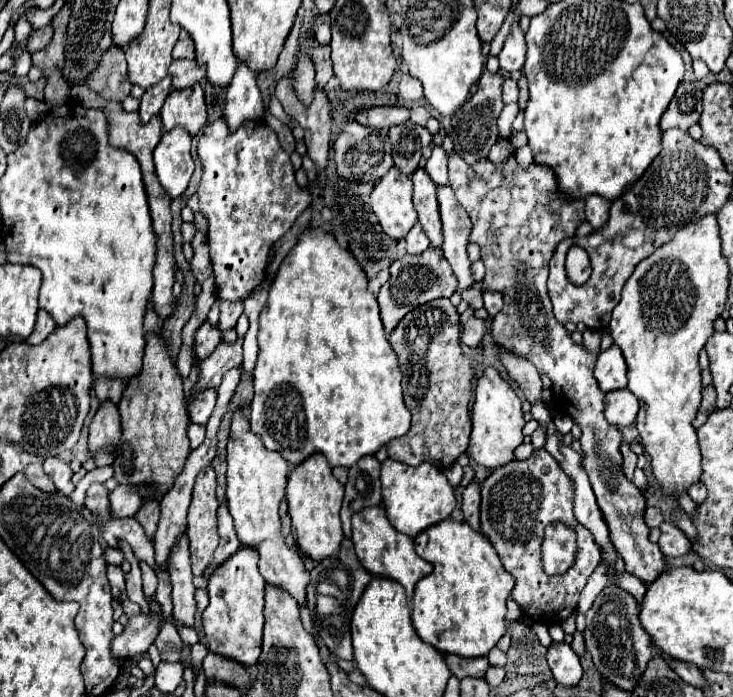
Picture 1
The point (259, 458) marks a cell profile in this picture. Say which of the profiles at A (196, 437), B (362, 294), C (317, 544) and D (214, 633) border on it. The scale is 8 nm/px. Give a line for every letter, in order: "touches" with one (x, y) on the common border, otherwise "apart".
A: apart
B: touches (264, 442)
C: touches (286, 482)
D: touches (258, 561)

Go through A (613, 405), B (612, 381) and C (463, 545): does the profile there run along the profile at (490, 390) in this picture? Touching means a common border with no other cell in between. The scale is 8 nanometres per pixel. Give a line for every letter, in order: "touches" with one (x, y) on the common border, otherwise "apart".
A: apart
B: apart
C: apart

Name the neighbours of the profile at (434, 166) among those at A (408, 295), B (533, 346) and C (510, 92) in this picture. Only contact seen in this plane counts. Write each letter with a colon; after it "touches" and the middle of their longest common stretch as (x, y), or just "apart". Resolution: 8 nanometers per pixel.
A: apart
B: touches (447, 168)
C: apart

